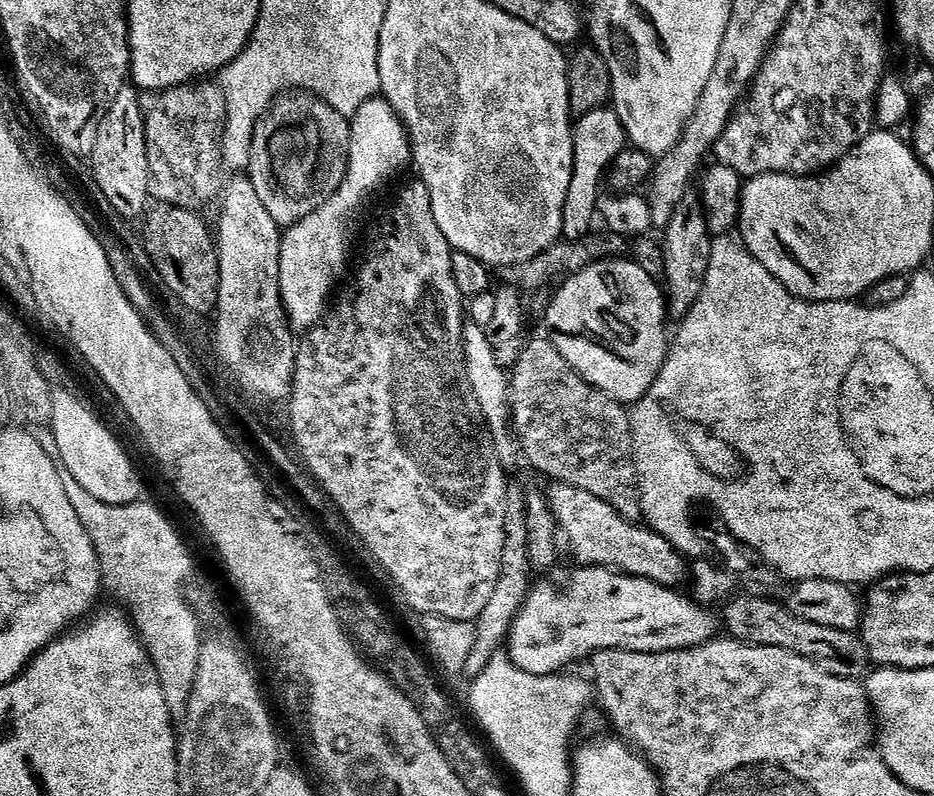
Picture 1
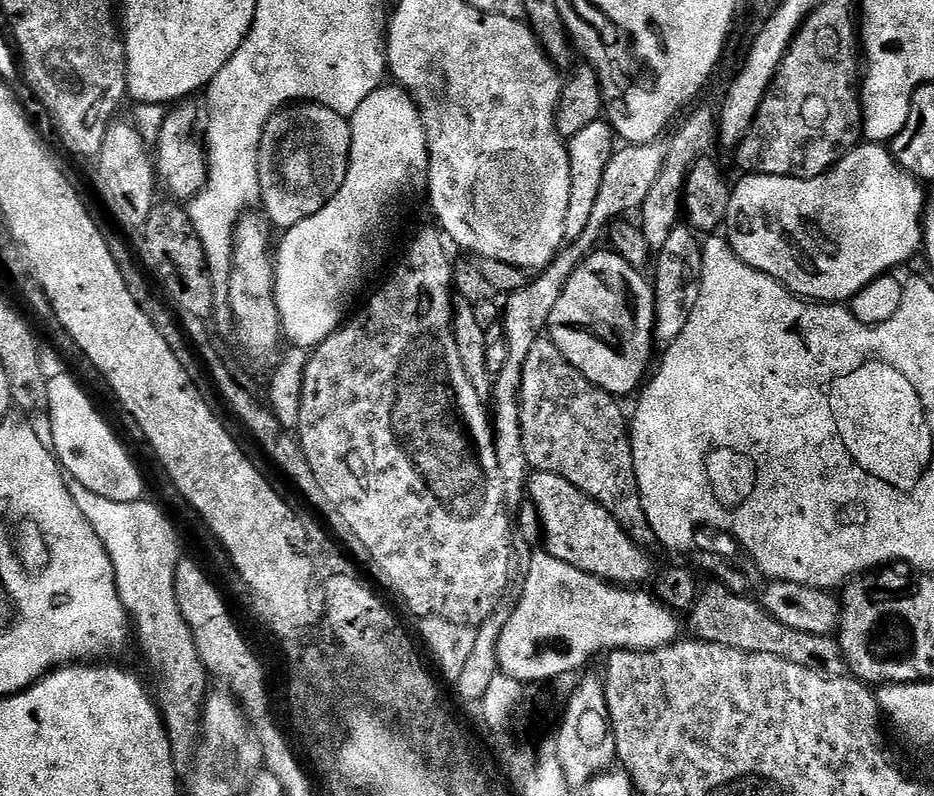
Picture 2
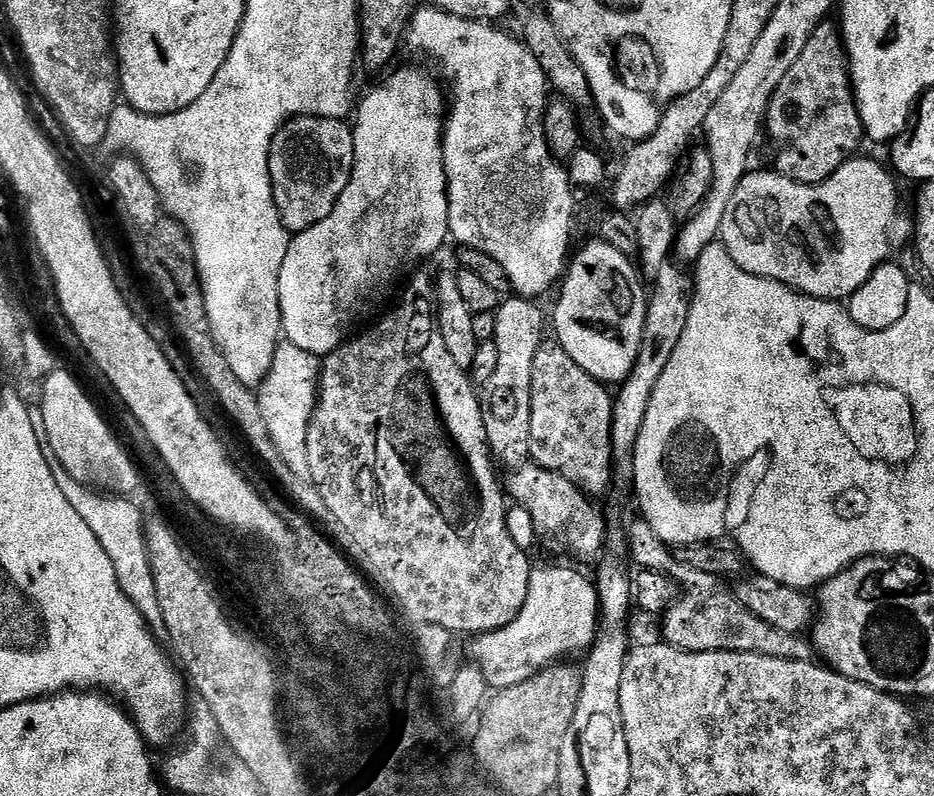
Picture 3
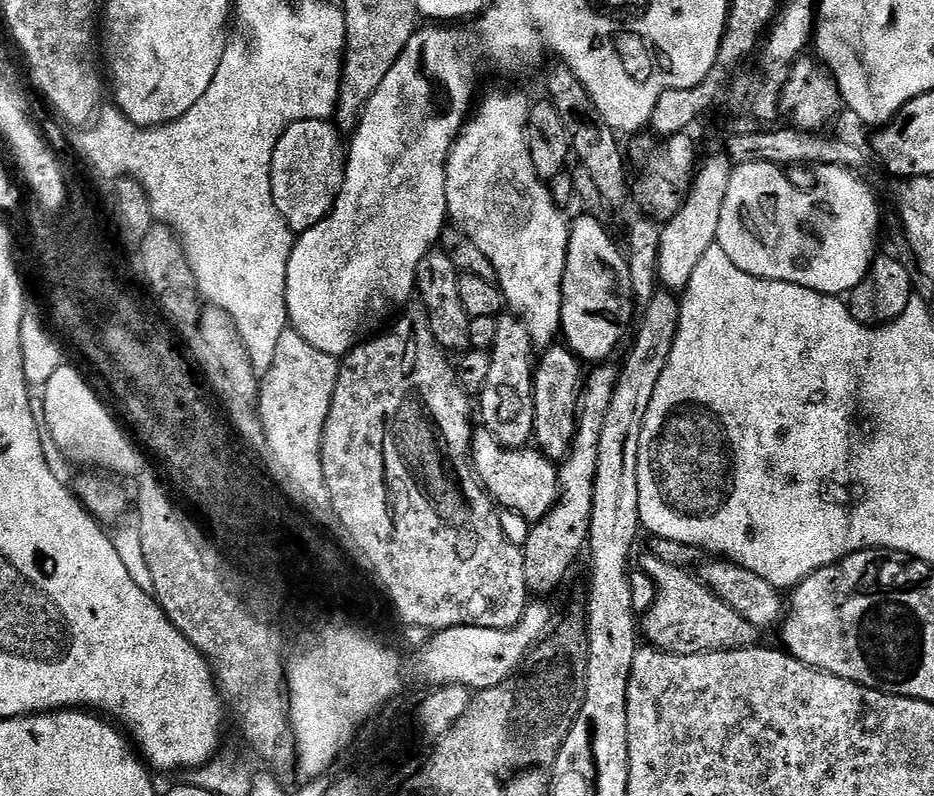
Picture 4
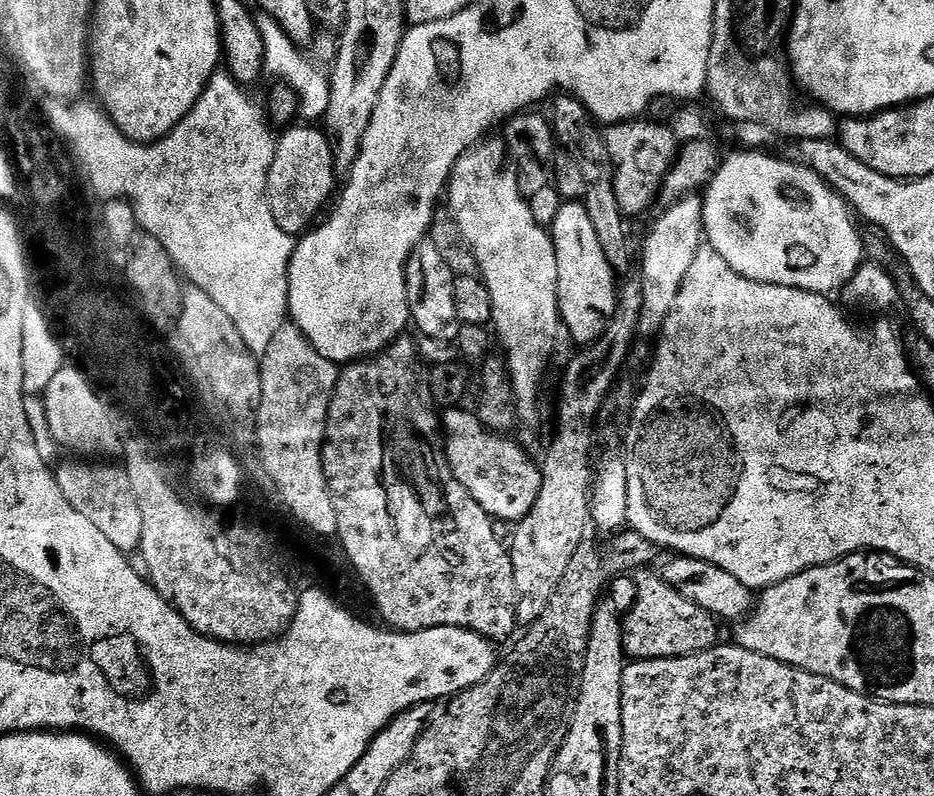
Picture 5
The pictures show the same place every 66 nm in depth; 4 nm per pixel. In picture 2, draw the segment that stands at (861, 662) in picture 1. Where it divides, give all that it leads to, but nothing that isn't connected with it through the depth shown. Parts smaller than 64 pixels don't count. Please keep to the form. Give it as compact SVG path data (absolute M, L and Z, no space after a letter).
M712 582L709 588L707 585L692 605L690 615L692 617L686 620L686 624L692 627L691 635L695 639L754 654L774 654L774 658L786 658L786 662L806 666L827 676L843 676L849 671L848 661L835 635L806 634L806 630L794 630L771 616L763 603L750 596L734 594L725 584Z

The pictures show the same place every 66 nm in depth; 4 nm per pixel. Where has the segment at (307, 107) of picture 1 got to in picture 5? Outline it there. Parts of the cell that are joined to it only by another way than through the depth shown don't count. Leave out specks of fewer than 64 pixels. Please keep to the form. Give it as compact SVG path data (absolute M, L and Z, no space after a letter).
M297 126L289 127L287 131L285 131L289 132L286 133L284 137L281 135L279 139L277 139L274 162L268 171L268 201L274 210L274 218L278 224L282 226L282 230L286 230L293 238L307 233L309 229L317 223L316 215L318 215L320 211L322 211L321 213L325 211L324 203L326 203L328 199L330 199L329 201L333 199L334 193L337 191L336 179L338 179L336 163L332 157L332 147L323 131L316 126L304 126L308 128L296 127Z

